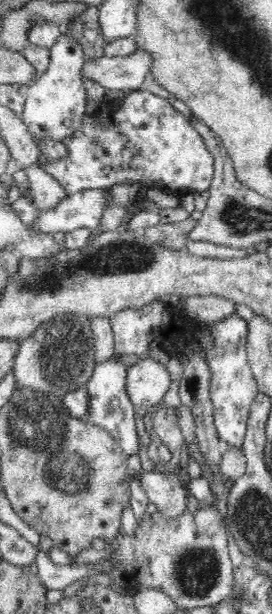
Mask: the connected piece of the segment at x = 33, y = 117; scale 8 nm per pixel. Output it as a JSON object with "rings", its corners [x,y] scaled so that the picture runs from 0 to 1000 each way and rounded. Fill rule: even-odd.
{"rings":[[[228,54],[184,78],[184,99],[169,116],[85,150],[92,169],[81,200],[140,238],[154,231],[221,231],[287,217],[316,184],[313,134],[301,132],[301,103],[320,96],[298,73],[265,59]]]}

